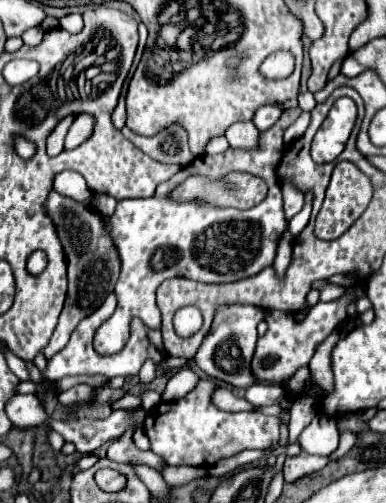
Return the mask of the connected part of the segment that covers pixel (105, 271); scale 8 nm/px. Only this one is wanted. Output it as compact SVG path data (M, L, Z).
M48 199L44 207L50 221L56 227L68 263L68 297L64 301L64 309L50 337L50 343L44 347L44 355L46 359L50 359L54 353L66 347L70 333L76 329L76 325L84 317L92 315L104 303L108 293L114 291L114 285L120 275L120 255L110 235L108 217L104 217L102 213L94 209L86 209L82 203L74 199Z

